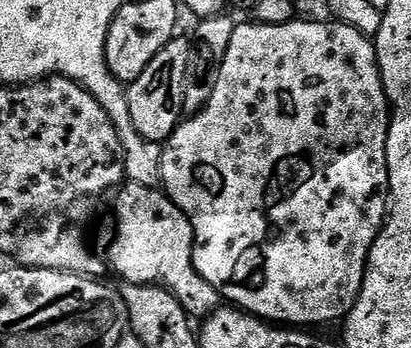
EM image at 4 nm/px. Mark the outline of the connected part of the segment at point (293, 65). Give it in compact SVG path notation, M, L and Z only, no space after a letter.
M296 19L280 25L236 24L229 47L220 63L220 75L207 104L179 122L168 141L162 142L162 192L184 213L193 227L195 246L193 263L199 274L219 292L220 298L252 317L287 327L315 327L326 321L346 318L363 286L363 271L375 240L383 230L389 212L389 171L387 170L387 132L391 110L379 74L379 60L372 38L358 33L340 21L302 21Z

